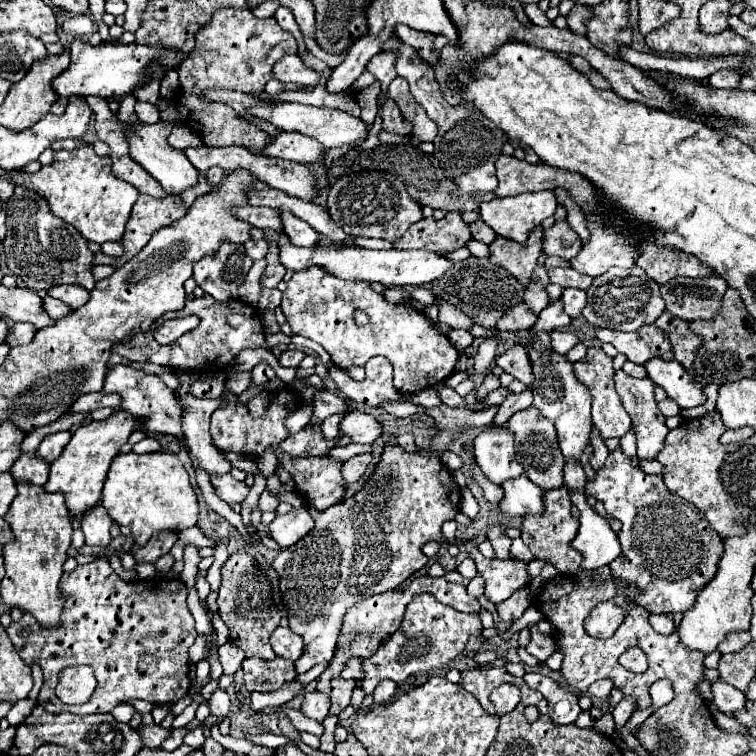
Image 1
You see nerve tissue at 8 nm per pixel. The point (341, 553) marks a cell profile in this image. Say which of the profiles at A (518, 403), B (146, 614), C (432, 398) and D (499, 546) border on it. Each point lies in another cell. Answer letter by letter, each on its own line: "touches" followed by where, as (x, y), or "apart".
A: touches (495, 414)
B: apart
C: touches (434, 406)
D: apart

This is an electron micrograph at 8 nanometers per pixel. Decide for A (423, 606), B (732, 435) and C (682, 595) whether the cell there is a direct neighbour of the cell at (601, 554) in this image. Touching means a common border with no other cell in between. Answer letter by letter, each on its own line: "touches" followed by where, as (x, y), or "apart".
A: apart
B: apart
C: touches (620, 548)

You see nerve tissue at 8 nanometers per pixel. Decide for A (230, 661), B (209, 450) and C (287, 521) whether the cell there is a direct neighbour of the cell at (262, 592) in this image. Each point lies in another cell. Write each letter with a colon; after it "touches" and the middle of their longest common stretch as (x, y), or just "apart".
A: touches (238, 648)
B: apart
C: apart

